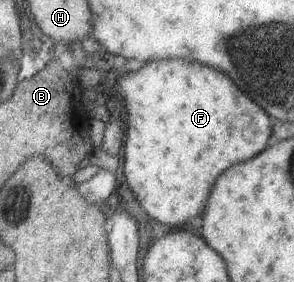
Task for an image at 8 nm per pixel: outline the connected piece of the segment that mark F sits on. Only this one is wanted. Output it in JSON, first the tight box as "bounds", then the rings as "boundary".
{"bounds":[115,59,271,228],"boundary":[[[169,59],[147,63],[129,75],[123,73],[115,84],[125,101],[119,104],[127,126],[123,143],[123,173],[127,189],[133,191],[133,199],[151,219],[167,228],[181,228],[189,219],[200,217],[217,175],[229,165],[255,157],[268,146],[267,139],[271,137],[269,117],[231,81],[227,81],[221,71],[211,71],[199,63],[185,63],[183,59]]]}

